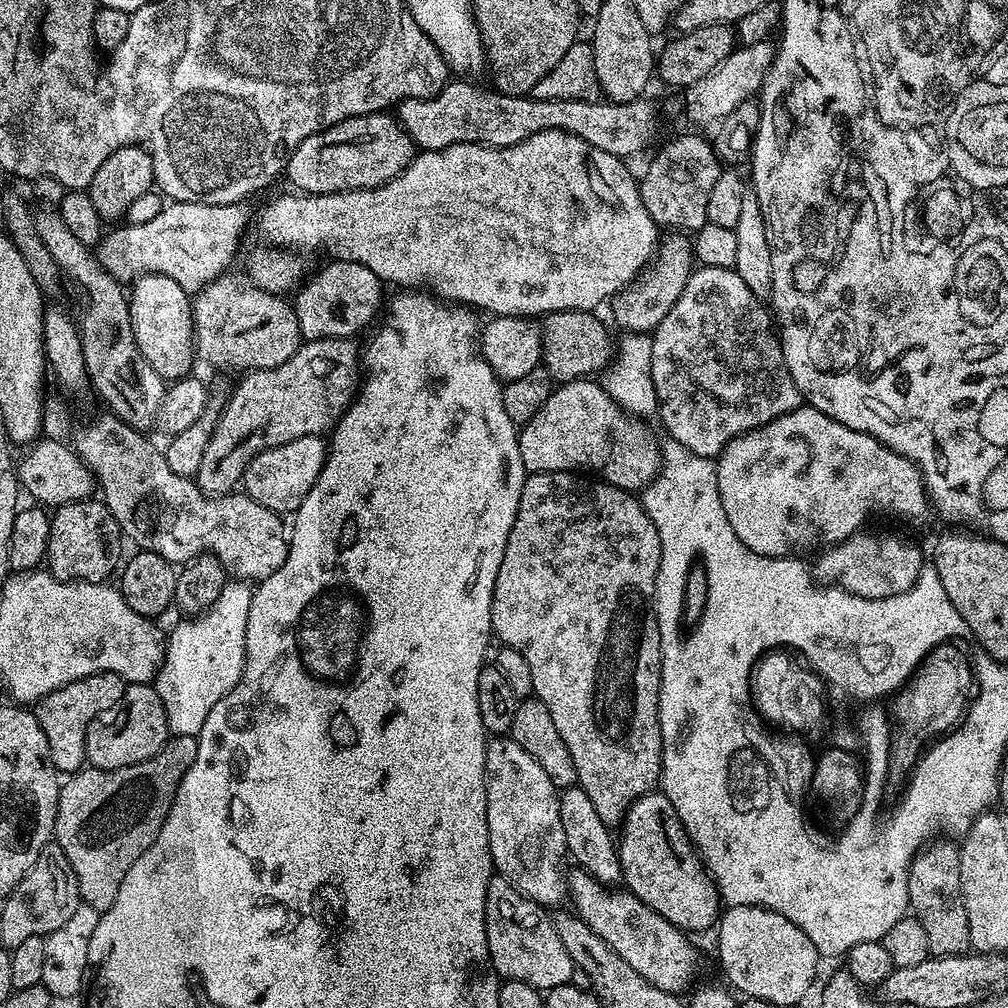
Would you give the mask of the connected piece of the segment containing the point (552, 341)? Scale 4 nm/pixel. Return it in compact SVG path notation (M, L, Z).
M549 312L542 320L542 335L543 367L548 369L553 381L560 384L595 377L612 363L614 336L612 340L607 326L592 312Z

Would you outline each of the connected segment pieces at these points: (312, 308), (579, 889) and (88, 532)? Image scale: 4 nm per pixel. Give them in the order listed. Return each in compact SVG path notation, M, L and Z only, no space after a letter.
M333 259L328 263L332 264L326 265L313 276L311 273L295 293L294 307L298 314L300 335L305 341L320 340L323 336L355 337L355 332L362 331L376 315L381 315L386 300L385 281L380 280L374 270L353 260Z
M575 871L567 873L568 896L575 915L586 922L586 926L590 926L590 930L594 930L594 934L598 934L598 938L609 944L623 960L630 962L630 966L634 966L646 982L658 986L658 990L687 993L693 987L692 979L700 968L700 956L692 945L693 937L683 928L675 928L666 918L662 918L662 914L642 903L631 890L609 891L590 873Z
M89 498L73 504L63 504L51 513L51 517L47 571L59 580L85 580L88 584L105 583L109 579L108 575L112 571L115 573L121 563L122 533L118 522L114 522L114 514L110 514L110 510L99 499Z

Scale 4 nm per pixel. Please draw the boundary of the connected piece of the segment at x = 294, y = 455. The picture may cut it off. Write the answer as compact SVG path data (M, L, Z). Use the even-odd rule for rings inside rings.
M303 436L282 446L267 448L244 467L243 491L262 506L266 506L266 510L277 514L295 514L298 506L302 506L306 494L310 494L314 482L318 482L318 474L322 474L328 449L324 436Z

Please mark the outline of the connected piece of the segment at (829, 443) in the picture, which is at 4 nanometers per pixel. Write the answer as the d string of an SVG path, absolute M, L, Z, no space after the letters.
M801 406L795 408L793 412L782 414L774 418L769 424L763 424L761 428L756 428L752 432L742 434L734 438L720 452L715 461L716 477L718 478L718 494L722 498L722 510L726 510L726 519L730 521L730 527L734 534L749 548L754 550L754 554L763 556L774 556L777 558L788 558L793 555L792 548L816 548L824 545L840 544L847 536L852 536L855 532L861 531L864 524L871 516L901 516L904 520L916 520L919 516L924 516L930 512L930 497L928 489L924 487L924 476L920 472L920 467L907 460L902 454L898 454L894 449L881 444L876 436L871 436L869 432L859 432L850 430L842 426L834 418L822 414L818 409L811 406Z

